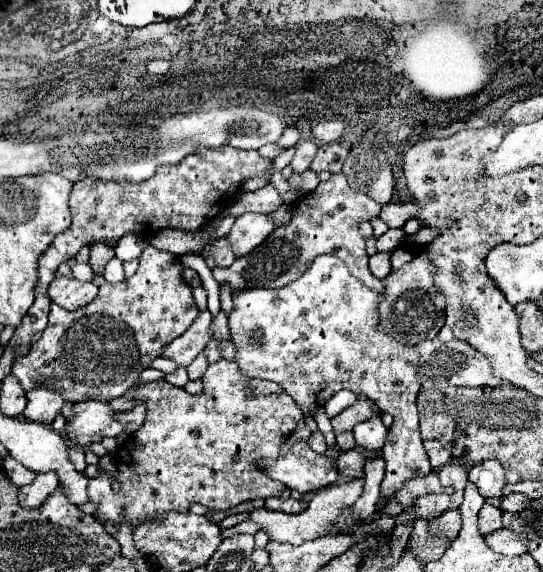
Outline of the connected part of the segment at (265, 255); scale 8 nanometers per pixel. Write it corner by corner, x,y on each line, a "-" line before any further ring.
332,174
330,180
320,182
314,192
308,192
304,198
296,198
292,218
286,226
276,228
254,252
236,258
230,268
214,268
214,278
218,282
228,282
232,290
284,288
286,284
298,280
316,256
334,254
346,262
364,286
374,292
382,292
382,282
368,270
366,240
360,236
360,222
378,218
380,208
382,206
378,202
354,192
344,174

